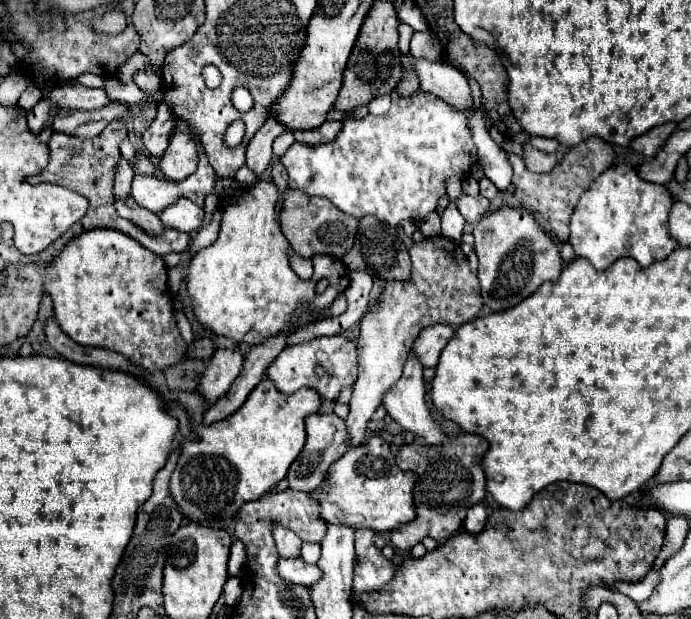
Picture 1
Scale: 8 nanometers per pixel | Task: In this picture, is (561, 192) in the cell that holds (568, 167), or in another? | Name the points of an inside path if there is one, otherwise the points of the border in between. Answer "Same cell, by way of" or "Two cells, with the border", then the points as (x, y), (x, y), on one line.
Same cell, by way of (557, 191)

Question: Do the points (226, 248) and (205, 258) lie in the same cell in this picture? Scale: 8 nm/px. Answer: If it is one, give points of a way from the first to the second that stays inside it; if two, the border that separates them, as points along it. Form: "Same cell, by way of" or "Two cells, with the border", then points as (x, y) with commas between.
Same cell, by way of (215, 256)

